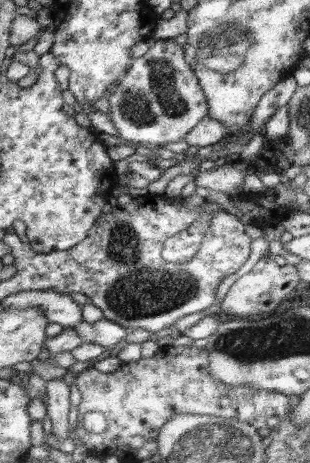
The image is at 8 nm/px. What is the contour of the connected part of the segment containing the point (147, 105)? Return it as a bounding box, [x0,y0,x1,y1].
[108,39,210,148]

